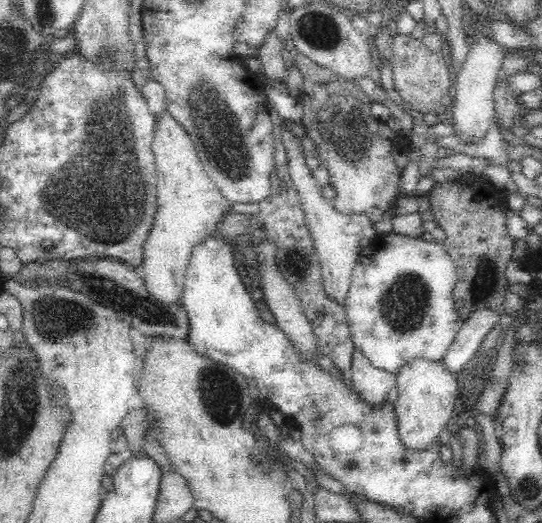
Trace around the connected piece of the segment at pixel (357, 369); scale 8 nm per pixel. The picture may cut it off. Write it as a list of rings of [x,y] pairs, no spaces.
[[[357,349],[353,352],[350,377],[361,400],[374,411],[385,405],[389,391],[396,385],[395,374],[373,367]]]

